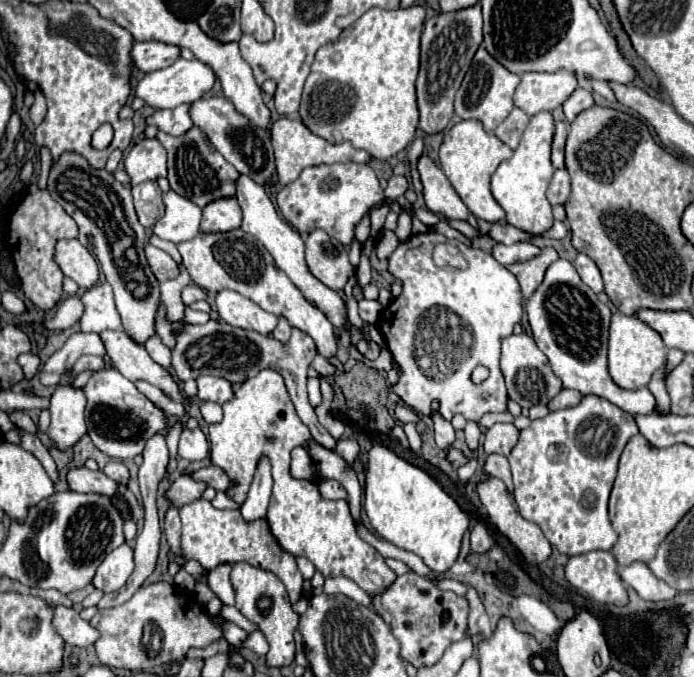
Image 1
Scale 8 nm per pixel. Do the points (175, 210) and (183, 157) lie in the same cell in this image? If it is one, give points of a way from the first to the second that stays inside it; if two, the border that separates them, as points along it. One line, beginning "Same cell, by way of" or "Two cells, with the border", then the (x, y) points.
Two cells, with the border (171, 190), (178, 193), (178, 195), (182, 195), (182, 197), (186, 197), (186, 199), (190, 199), (190, 201), (193, 201), (198, 207), (202, 208)

